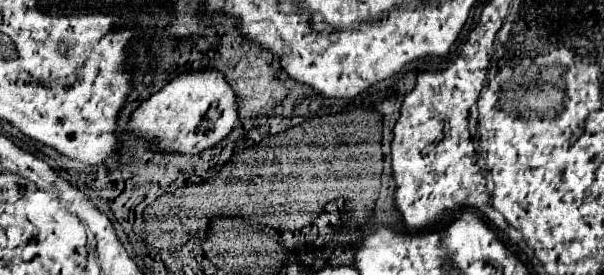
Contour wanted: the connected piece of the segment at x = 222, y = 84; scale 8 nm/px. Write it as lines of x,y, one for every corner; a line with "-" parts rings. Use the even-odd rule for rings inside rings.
198,70
174,78
150,96
130,120
134,134
150,140
164,154
200,154
224,140
238,120
236,98
218,70

